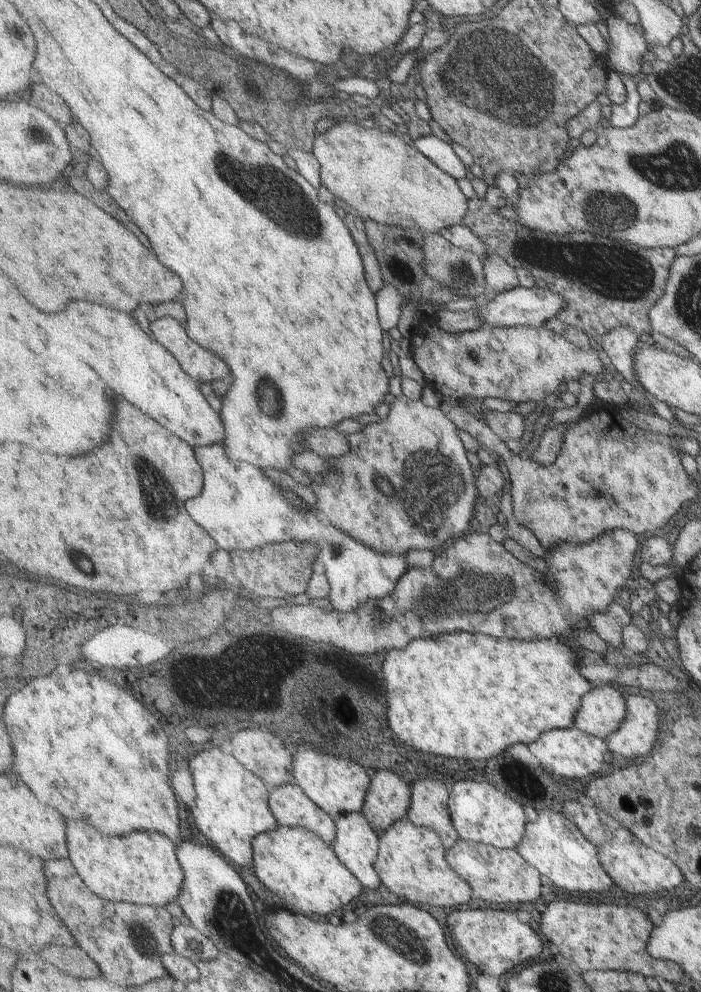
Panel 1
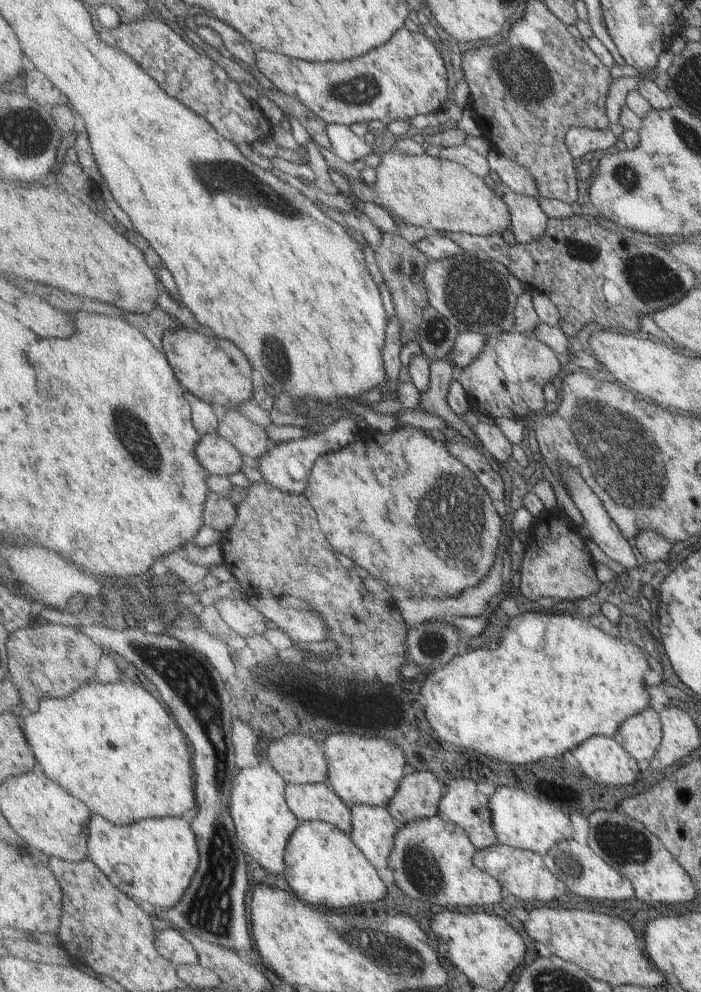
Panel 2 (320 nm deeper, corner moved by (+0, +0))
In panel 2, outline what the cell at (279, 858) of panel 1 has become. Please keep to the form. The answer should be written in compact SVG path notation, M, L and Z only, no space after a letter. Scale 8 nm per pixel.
M302 822L293 832L285 854L285 876L292 892L313 906L349 908L385 900L389 894L379 869L353 844L351 836L329 822Z

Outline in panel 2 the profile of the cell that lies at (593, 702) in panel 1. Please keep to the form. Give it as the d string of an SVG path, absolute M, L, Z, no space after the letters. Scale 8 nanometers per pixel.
M651 707L630 716L620 724L613 738L635 760L651 760L663 736L659 713Z

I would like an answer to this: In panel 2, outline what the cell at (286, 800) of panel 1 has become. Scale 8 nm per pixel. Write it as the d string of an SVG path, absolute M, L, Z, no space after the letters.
M327 783L288 784L286 796L299 820L325 820L349 834L353 832L351 808Z

